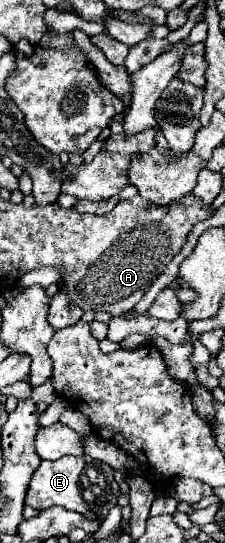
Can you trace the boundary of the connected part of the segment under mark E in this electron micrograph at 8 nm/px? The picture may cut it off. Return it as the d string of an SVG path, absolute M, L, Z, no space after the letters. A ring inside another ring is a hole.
M67 455L60 460L42 460L40 466L34 470L28 494L26 494L26 504L32 506L34 510L44 510L50 506L64 506L66 510L80 512L82 516L90 520L104 520L108 510L118 504L120 488L114 480L114 476L94 476L93 459L87 455L72 456Z

